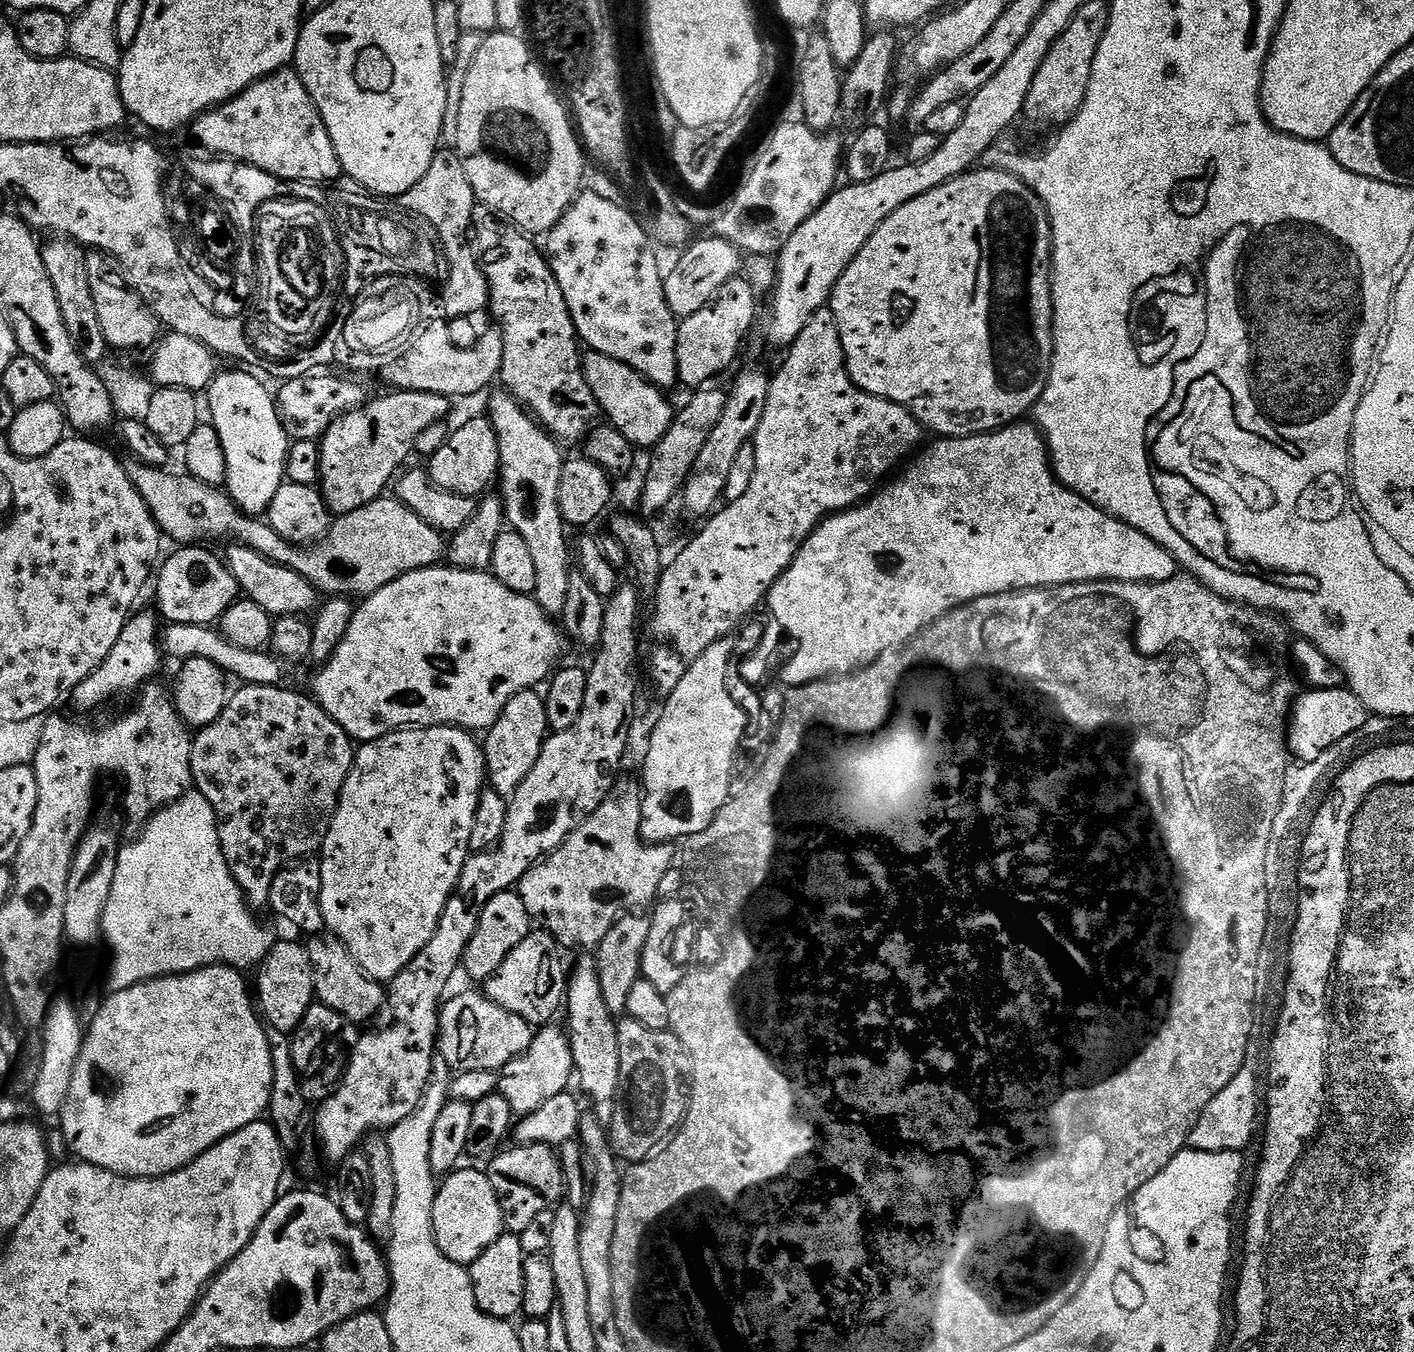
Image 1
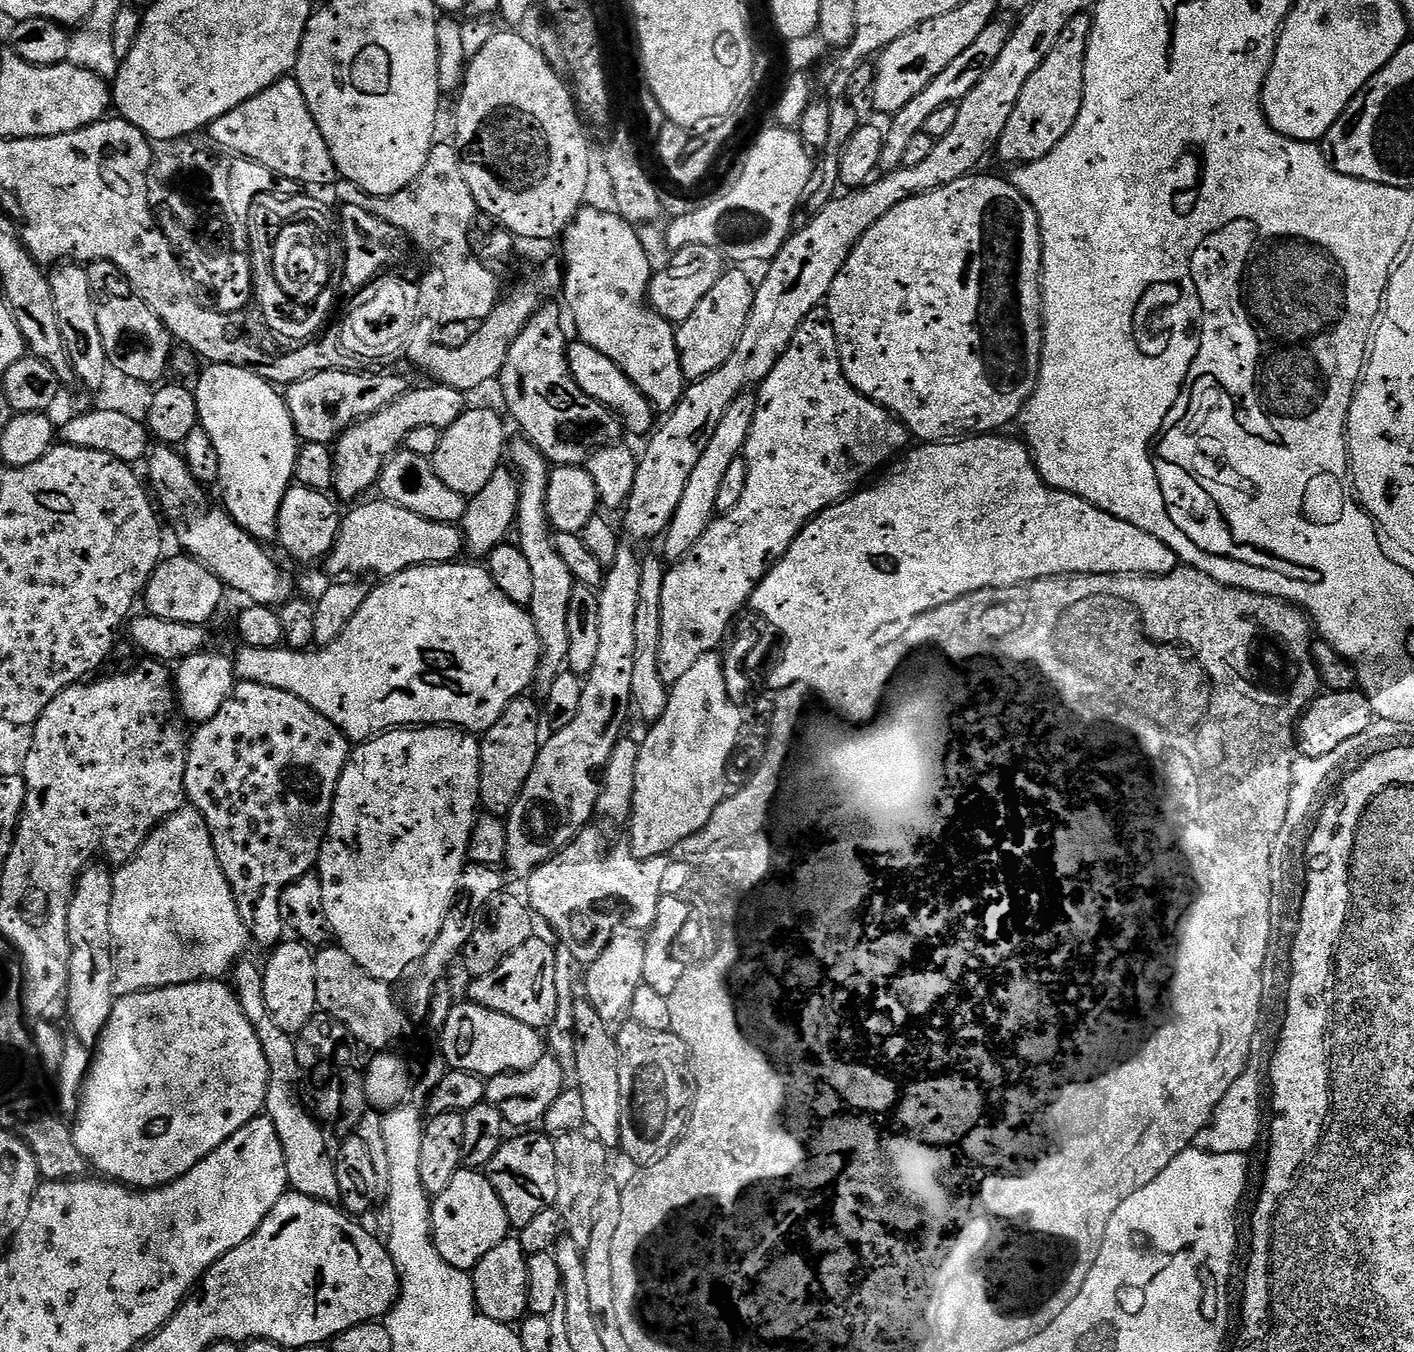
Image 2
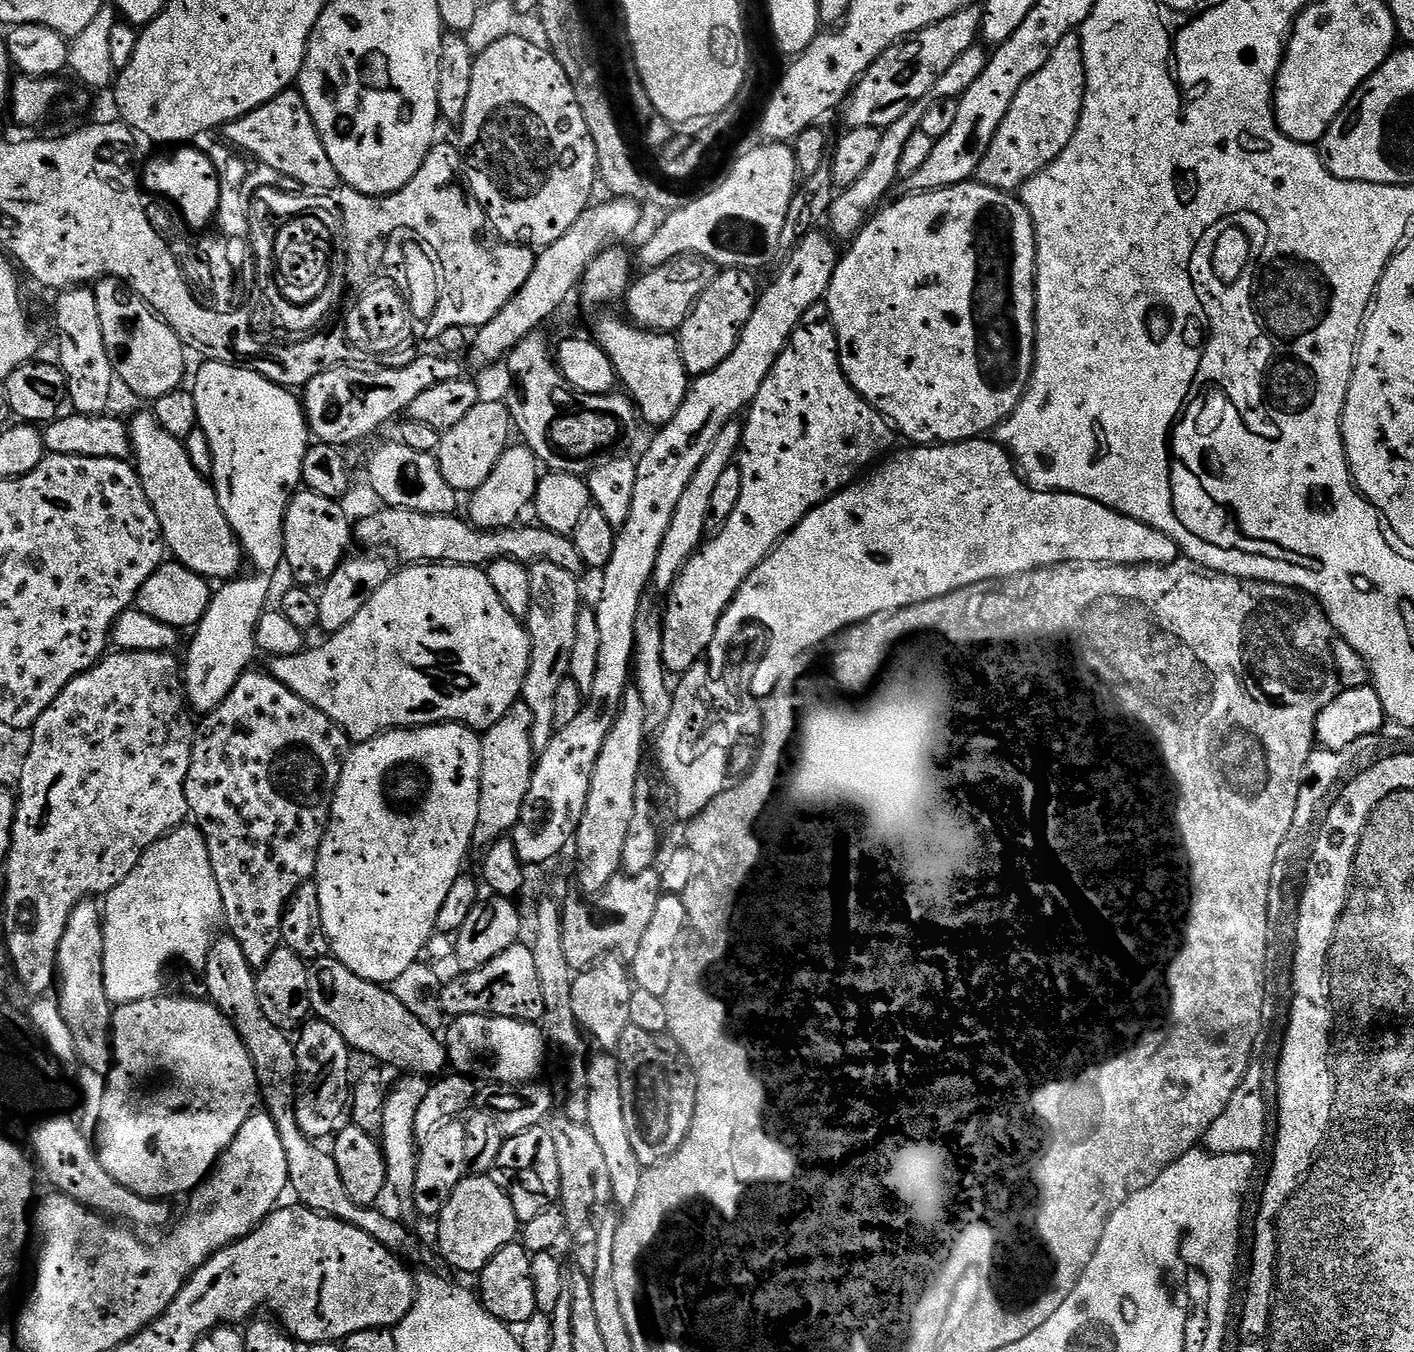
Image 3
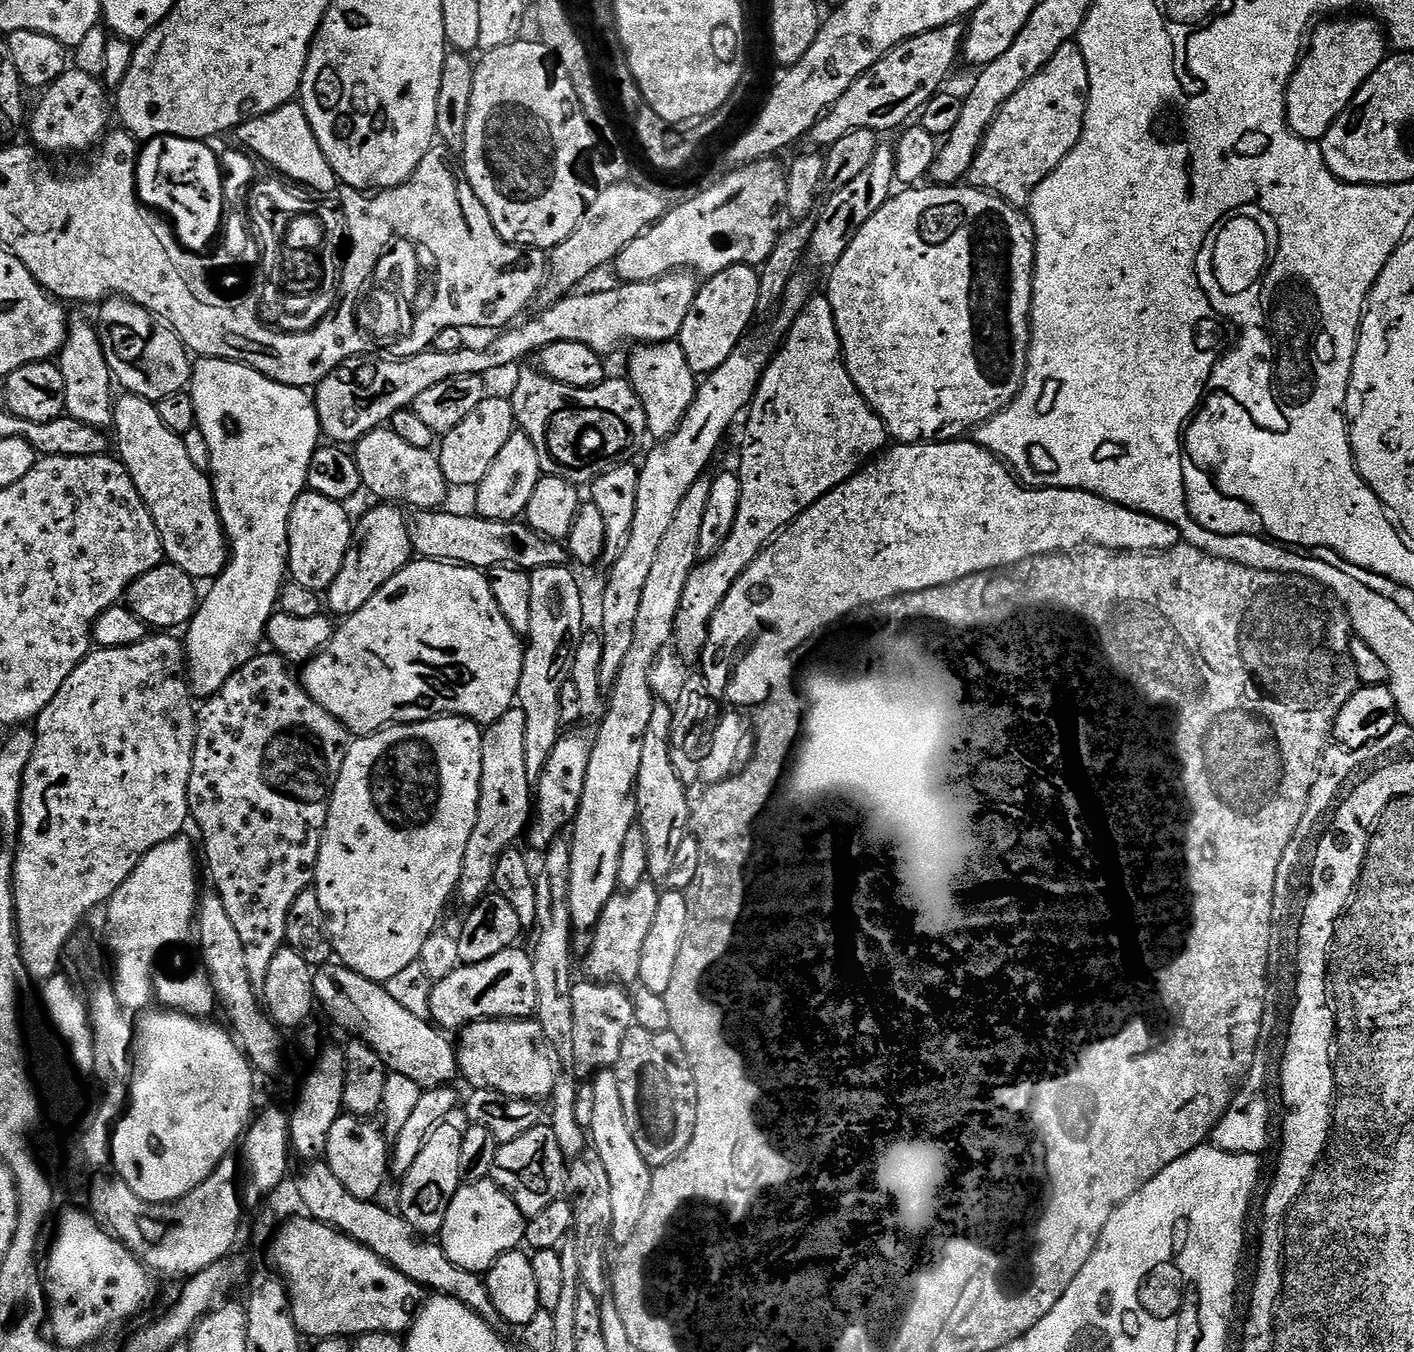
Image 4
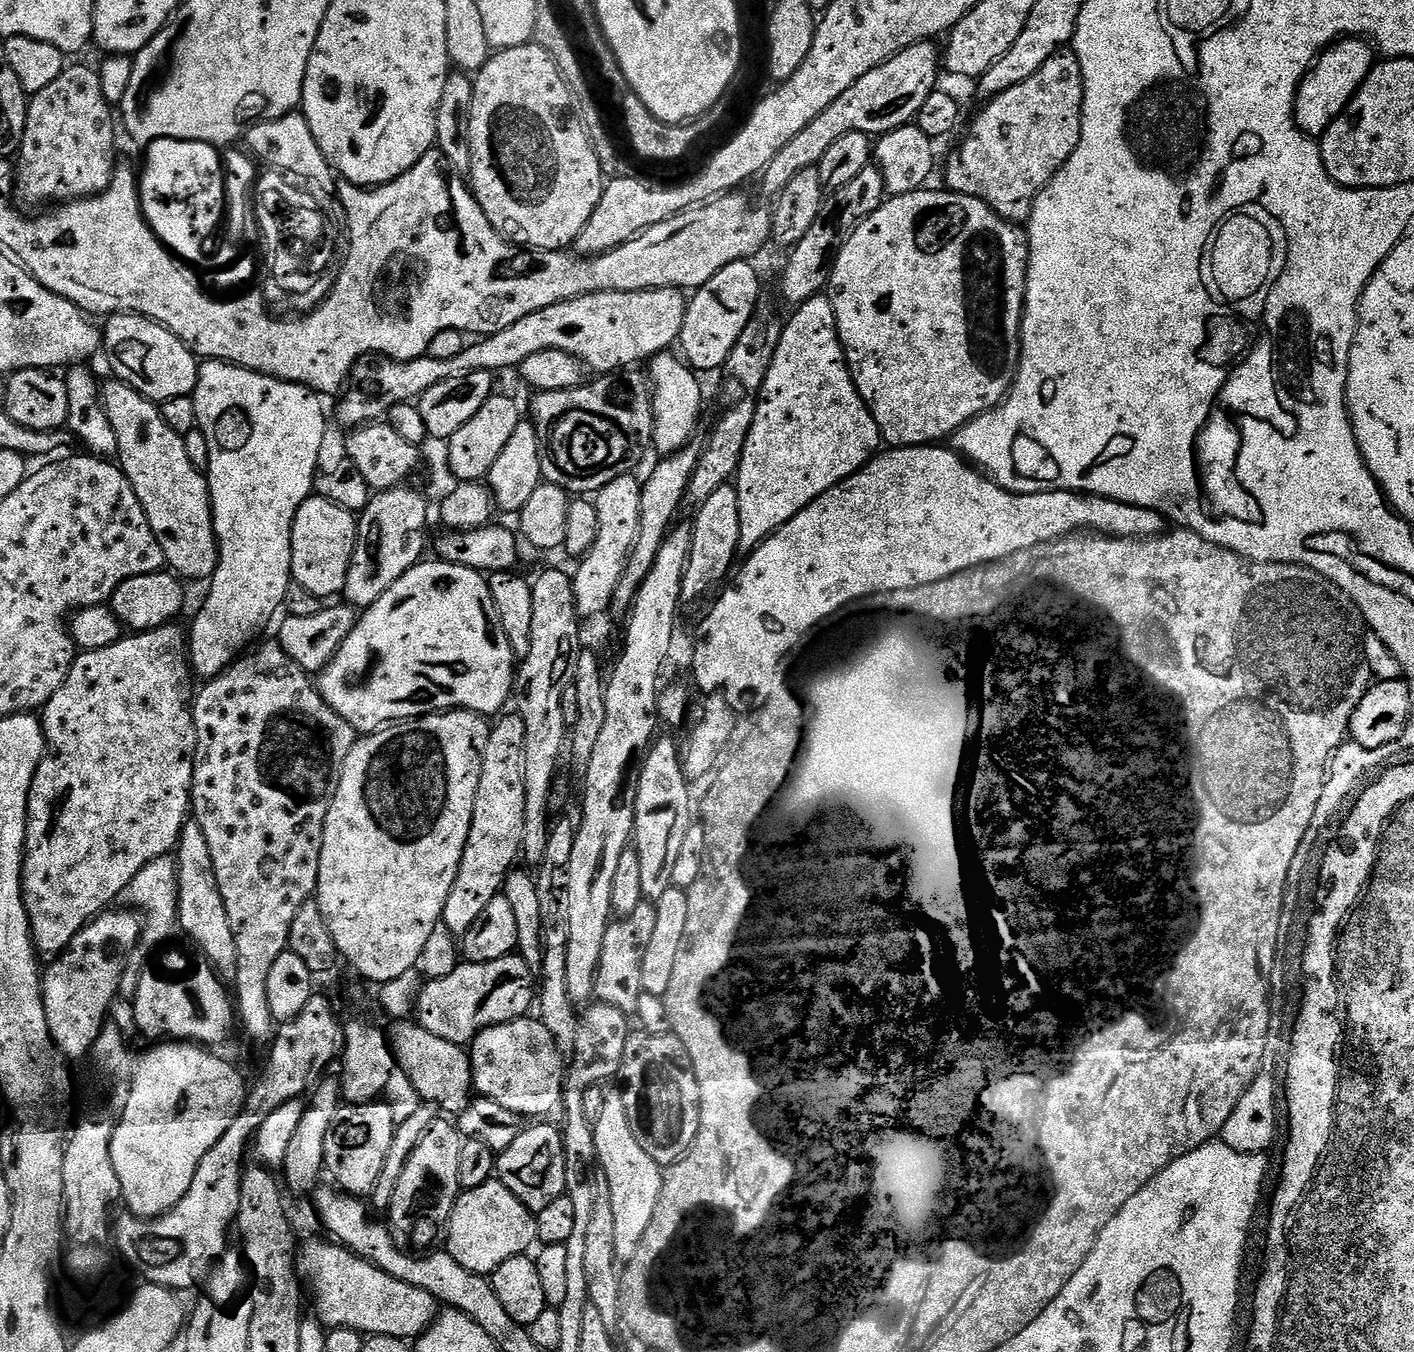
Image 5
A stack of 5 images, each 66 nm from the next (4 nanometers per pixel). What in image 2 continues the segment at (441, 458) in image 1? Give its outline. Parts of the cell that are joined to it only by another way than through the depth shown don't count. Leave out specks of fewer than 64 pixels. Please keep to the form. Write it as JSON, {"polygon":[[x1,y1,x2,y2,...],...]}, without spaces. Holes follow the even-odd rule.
{"polygon":[[469,407,450,427,441,431,438,450,430,459,438,478,442,478,450,490,458,490,471,498,502,467,506,456,506,440,504,444,505,417,501,416,492,408]]}

